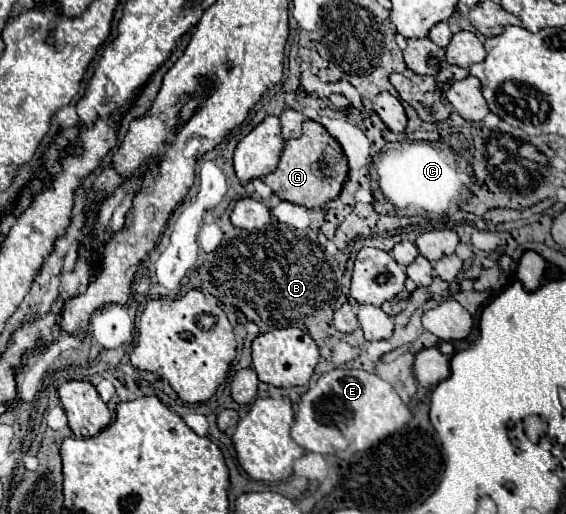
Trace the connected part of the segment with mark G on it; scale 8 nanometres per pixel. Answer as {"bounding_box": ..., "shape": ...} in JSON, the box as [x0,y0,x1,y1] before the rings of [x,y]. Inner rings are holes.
{"bounding_box":[263,119,347,209],"shape":[[[307,119],[303,123],[301,137],[285,141],[285,149],[277,169],[273,173],[267,173],[263,177],[263,183],[269,185],[273,193],[283,201],[307,209],[319,209],[339,195],[347,171],[347,157],[343,157],[341,145],[327,133],[327,129],[323,129],[323,125]]]}

